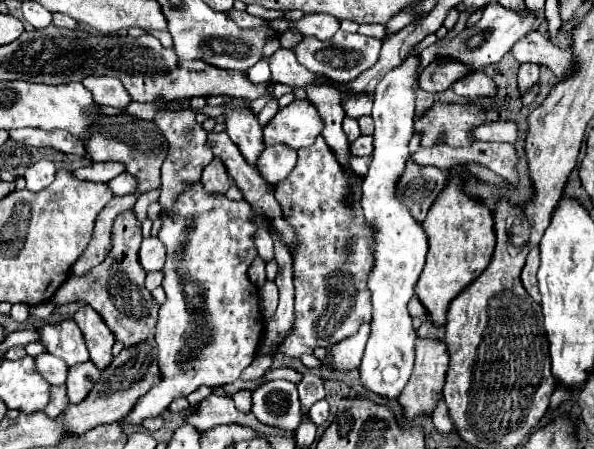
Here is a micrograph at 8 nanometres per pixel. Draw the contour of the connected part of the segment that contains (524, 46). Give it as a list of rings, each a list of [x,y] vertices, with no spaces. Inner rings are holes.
[[[531,31],[523,39],[519,39],[511,47],[511,55],[519,63],[533,61],[533,63],[539,63],[539,65],[547,65],[555,73],[557,79],[561,79],[563,75],[571,73],[571,69],[573,69],[571,51],[555,47],[549,39],[545,39],[537,31]]]

